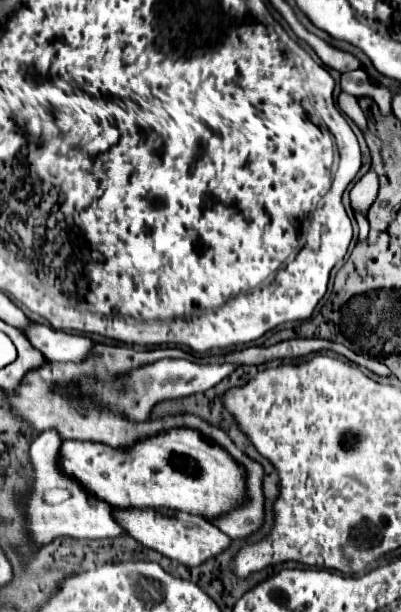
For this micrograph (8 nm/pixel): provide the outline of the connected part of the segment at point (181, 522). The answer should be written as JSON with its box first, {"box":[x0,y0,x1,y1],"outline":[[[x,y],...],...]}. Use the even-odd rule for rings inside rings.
{"box":[116,508,232,568],"outline":[[[116,508],[116,520],[124,526],[124,530],[142,542],[144,546],[188,566],[194,568],[200,562],[206,562],[208,558],[216,558],[224,550],[232,546],[232,538],[226,536],[218,526],[212,522],[198,518],[198,516],[188,516],[182,512],[170,512],[164,508],[158,510],[138,510],[138,508]]]}

